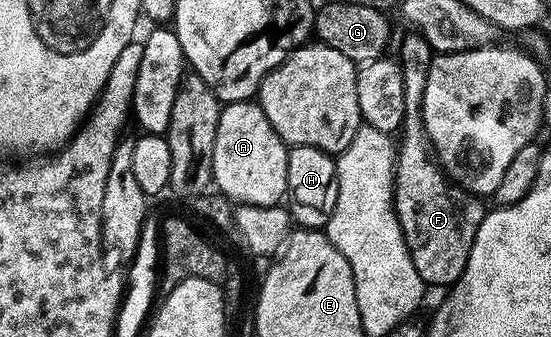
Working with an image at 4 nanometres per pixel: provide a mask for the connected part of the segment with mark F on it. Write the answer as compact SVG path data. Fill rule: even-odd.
M407 32L399 42L397 61L401 80L405 80L405 116L401 127L403 139L398 139L395 160L395 211L413 268L417 268L423 283L428 287L450 288L461 272L465 272L477 228L481 228L485 206L479 203L482 201L476 195L456 186L444 174L423 127L421 104L432 57L431 45L417 33Z

